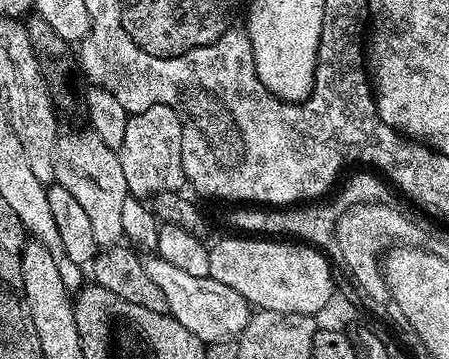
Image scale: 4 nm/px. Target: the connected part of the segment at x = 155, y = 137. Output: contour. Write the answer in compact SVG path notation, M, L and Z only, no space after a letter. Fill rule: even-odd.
M156 104L143 112L130 114L123 143L117 150L128 192L147 199L160 191L180 192L186 186L182 169L182 123L174 109Z

